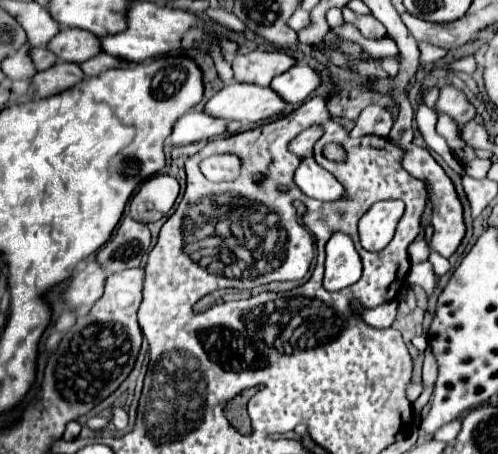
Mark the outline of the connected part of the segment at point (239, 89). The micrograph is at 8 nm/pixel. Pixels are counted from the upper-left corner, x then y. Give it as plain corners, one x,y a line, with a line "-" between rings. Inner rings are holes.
229,84
221,88
207,104
205,114
243,124
259,124
281,112
285,102
271,90
257,84

